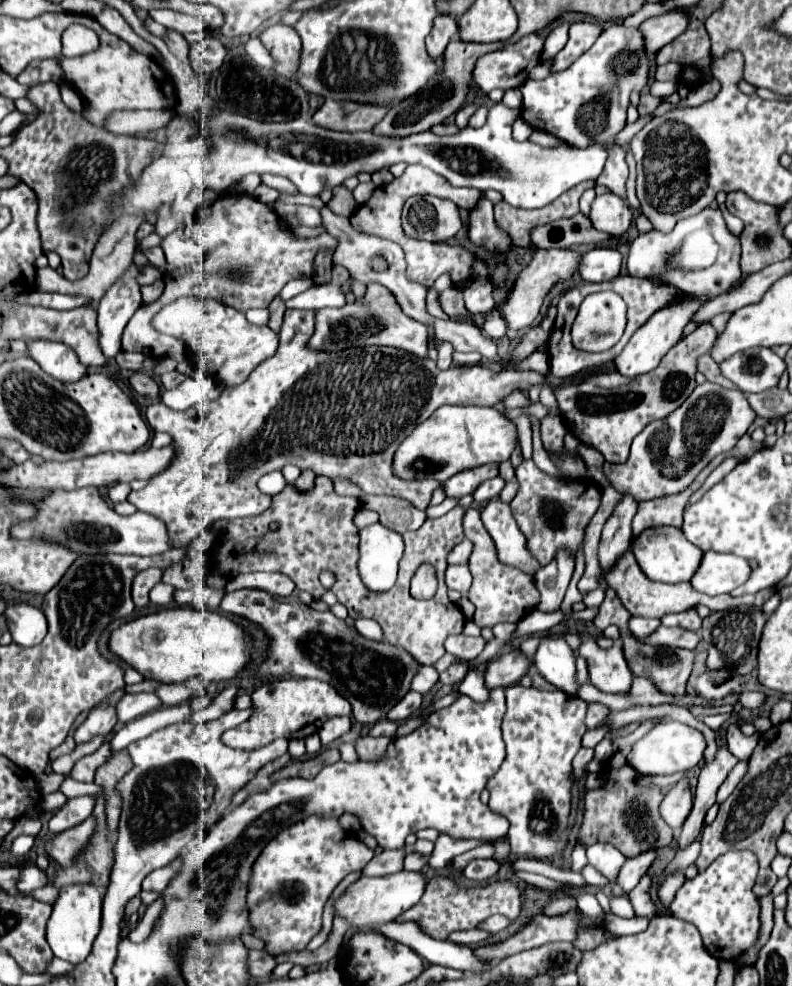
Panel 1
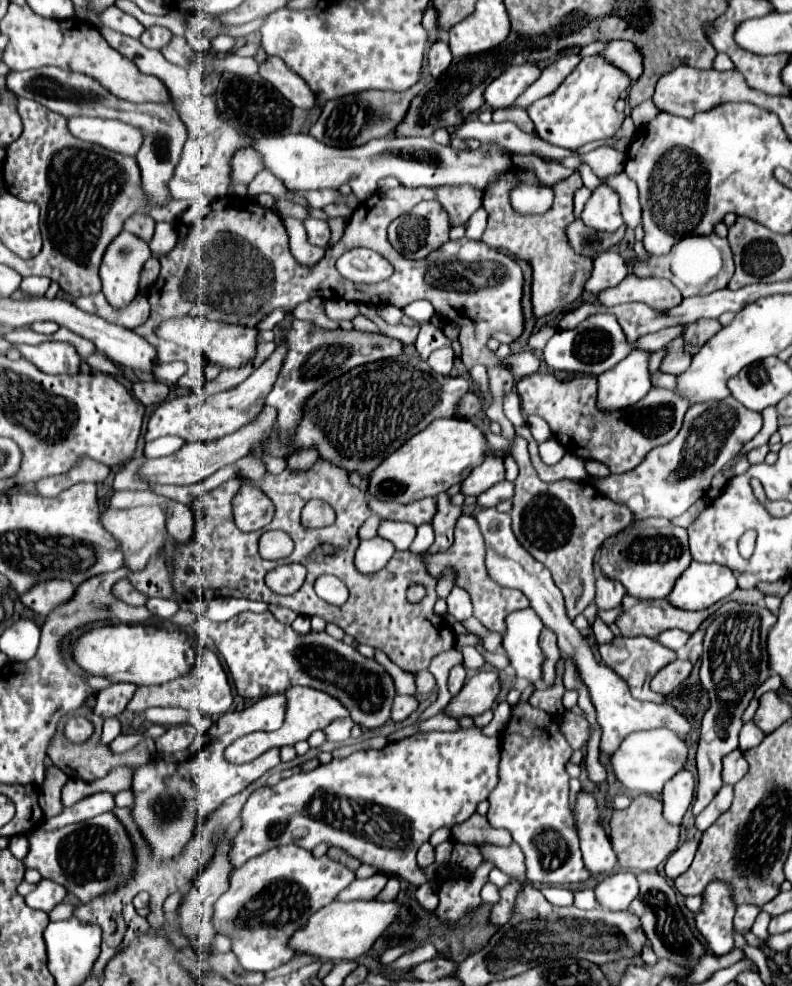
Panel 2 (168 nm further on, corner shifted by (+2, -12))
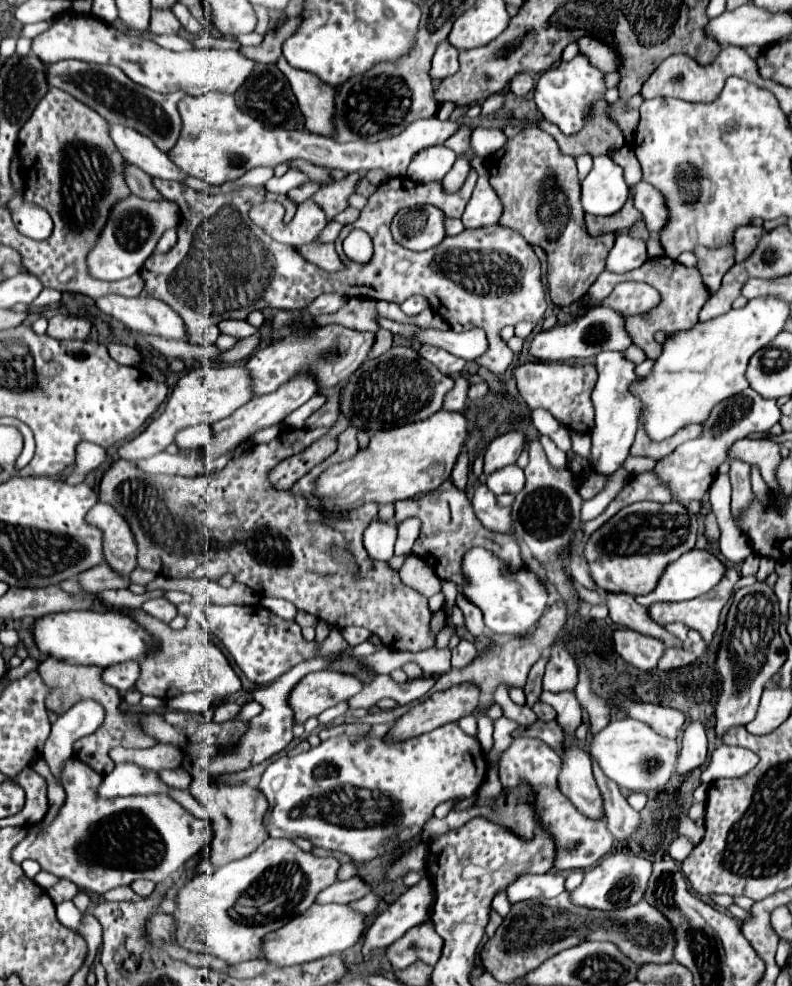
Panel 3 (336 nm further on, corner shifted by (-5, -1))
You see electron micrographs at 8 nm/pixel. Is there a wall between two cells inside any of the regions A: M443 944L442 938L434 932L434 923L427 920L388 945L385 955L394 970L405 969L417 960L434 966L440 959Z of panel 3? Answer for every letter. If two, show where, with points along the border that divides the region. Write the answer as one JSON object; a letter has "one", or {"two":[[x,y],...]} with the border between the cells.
{"A":"one"}

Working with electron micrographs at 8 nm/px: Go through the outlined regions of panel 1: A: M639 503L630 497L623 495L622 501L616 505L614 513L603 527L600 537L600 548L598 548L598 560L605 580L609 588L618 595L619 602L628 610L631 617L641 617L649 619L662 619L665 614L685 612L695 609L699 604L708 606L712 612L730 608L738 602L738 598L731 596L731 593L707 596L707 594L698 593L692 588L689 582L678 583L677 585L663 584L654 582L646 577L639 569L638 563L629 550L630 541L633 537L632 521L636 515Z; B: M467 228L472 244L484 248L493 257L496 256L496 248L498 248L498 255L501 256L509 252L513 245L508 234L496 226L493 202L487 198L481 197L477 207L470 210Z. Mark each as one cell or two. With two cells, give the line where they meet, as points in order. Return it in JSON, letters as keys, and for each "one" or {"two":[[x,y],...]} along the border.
{"A":{"two":[[628,548],[624,555],[607,572],[603,573]]},"B":"one"}

